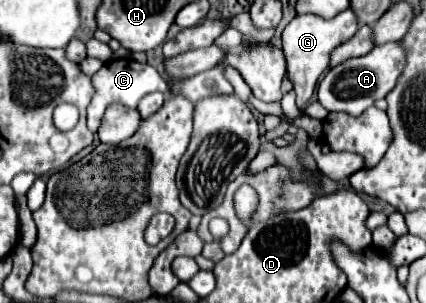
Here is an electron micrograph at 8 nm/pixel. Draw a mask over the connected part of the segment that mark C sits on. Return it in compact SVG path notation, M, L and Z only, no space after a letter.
M120 58L120 60L110 60L106 62L94 76L92 76L92 84L96 88L96 94L88 106L88 128L90 132L96 132L102 120L104 110L110 104L122 104L126 108L136 108L140 98L144 98L144 94L152 94L152 92L170 92L168 82L164 82L164 78L158 74L156 68L152 68L150 64L140 64L132 58Z

